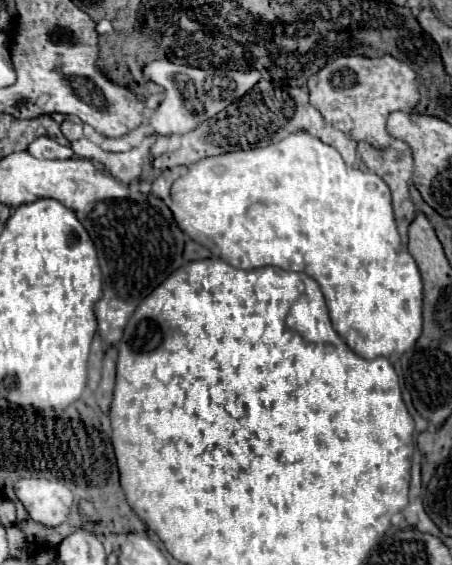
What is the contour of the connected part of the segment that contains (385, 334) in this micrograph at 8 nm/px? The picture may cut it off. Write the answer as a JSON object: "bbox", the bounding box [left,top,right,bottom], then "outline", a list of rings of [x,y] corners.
{"bbox":[171,133,423,359],"outline":[[[293,133],[293,135],[285,137],[283,141],[267,145],[267,147],[249,149],[249,151],[233,151],[233,153],[223,153],[223,155],[201,159],[197,163],[193,163],[189,167],[189,171],[171,185],[171,203],[173,203],[171,211],[173,211],[173,217],[179,225],[179,229],[183,233],[187,233],[193,241],[207,247],[215,257],[223,259],[225,263],[231,263],[233,267],[239,267],[239,269],[245,269],[245,271],[273,265],[273,267],[281,267],[285,271],[307,273],[311,279],[315,279],[321,287],[325,301],[327,301],[329,317],[331,317],[335,331],[357,355],[361,355],[365,359],[389,357],[393,353],[401,355],[405,351],[411,351],[411,347],[419,339],[419,335],[421,335],[423,285],[421,285],[421,275],[419,275],[415,259],[409,255],[409,251],[401,249],[399,231],[397,231],[397,225],[395,225],[395,219],[393,219],[391,191],[389,191],[387,183],[379,175],[375,175],[373,171],[351,169],[349,165],[345,165],[341,155],[337,153],[337,149],[333,149],[331,145],[325,145],[319,137],[315,137],[311,133]]]}

